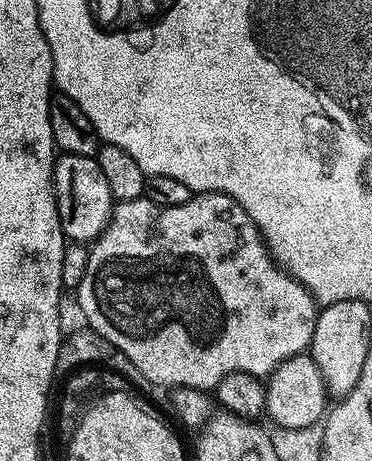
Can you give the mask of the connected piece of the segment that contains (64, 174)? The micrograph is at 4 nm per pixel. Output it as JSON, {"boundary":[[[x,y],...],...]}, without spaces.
{"boundary":[[[62,154],[54,161],[54,197],[58,203],[60,226],[67,241],[93,242],[106,229],[110,213],[115,206],[115,198],[108,190],[108,181],[100,171],[94,156]]]}

